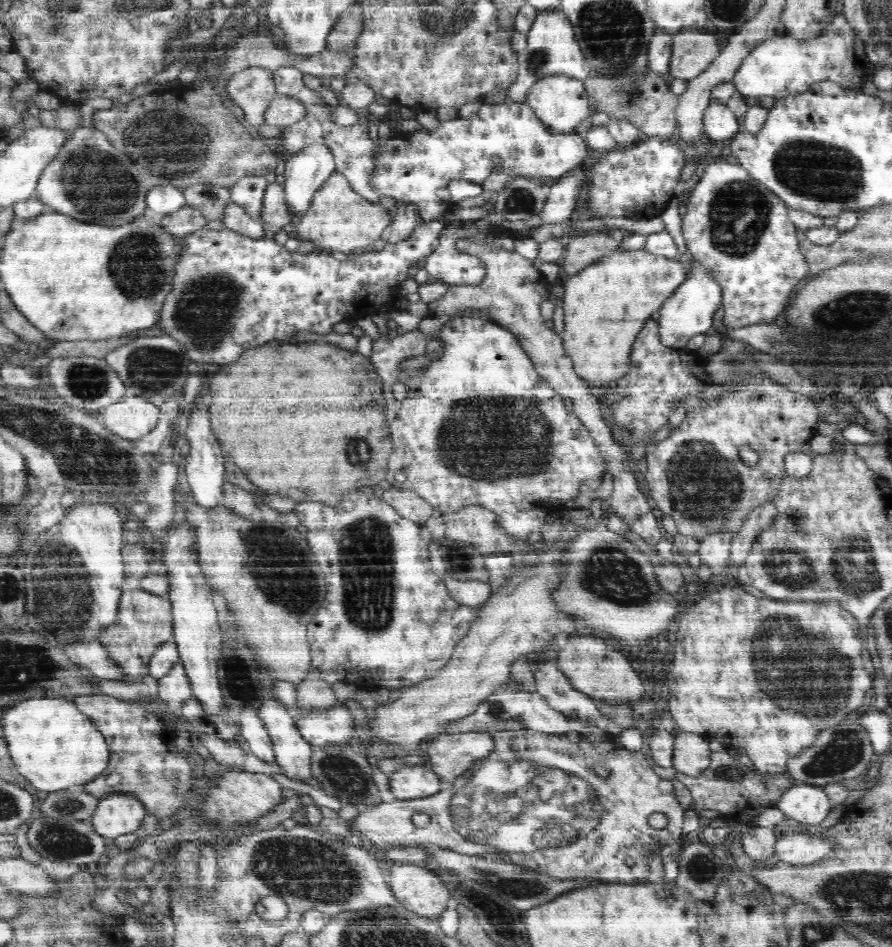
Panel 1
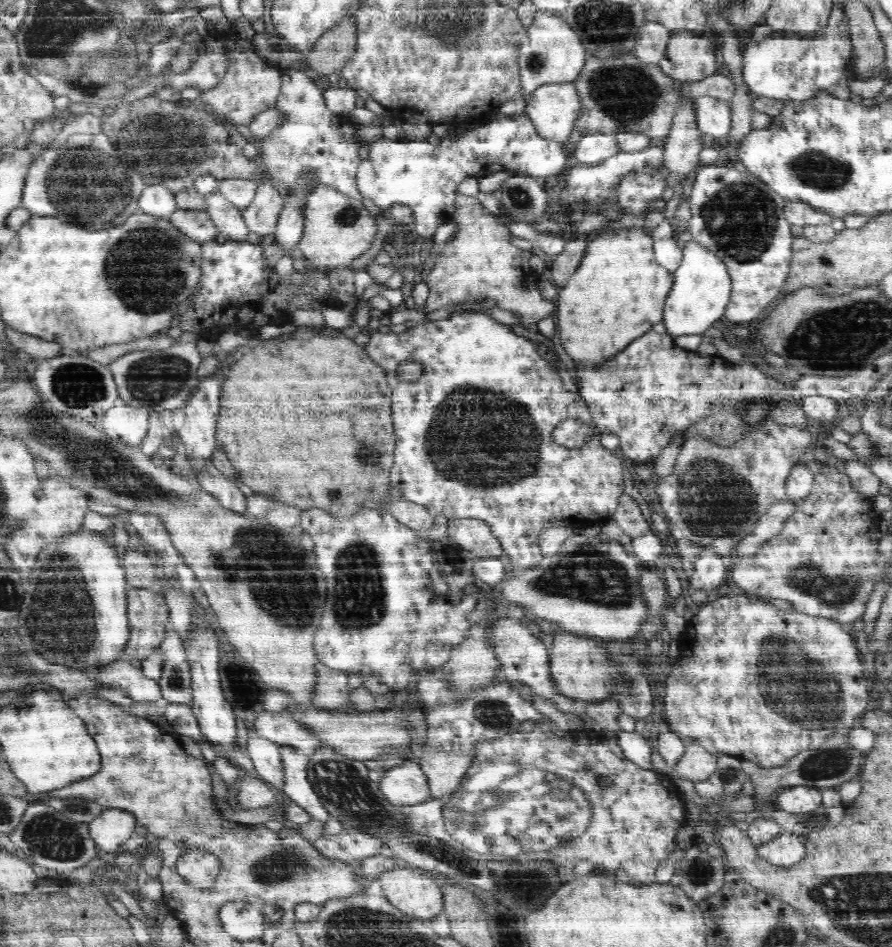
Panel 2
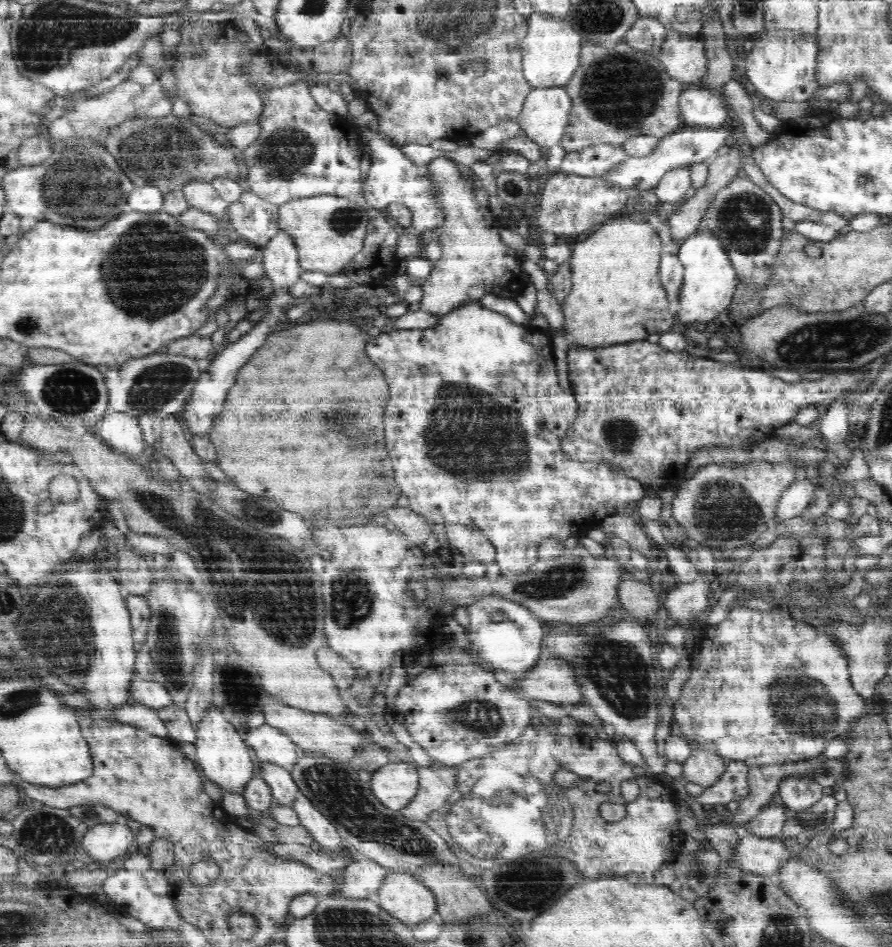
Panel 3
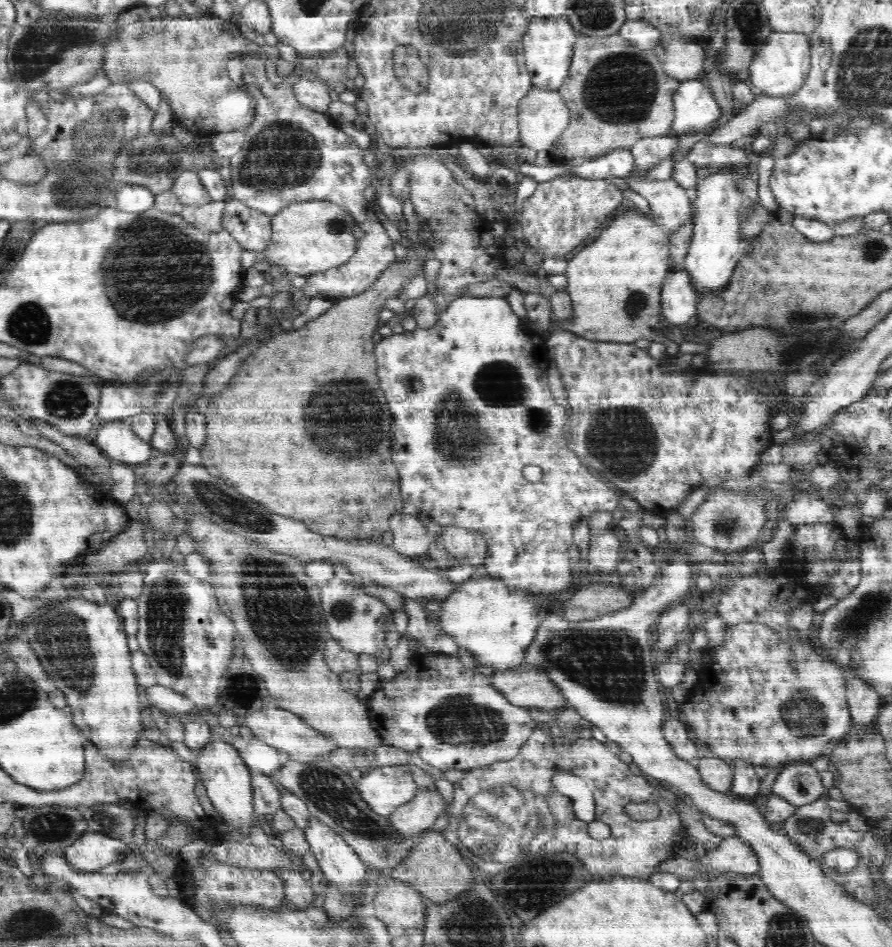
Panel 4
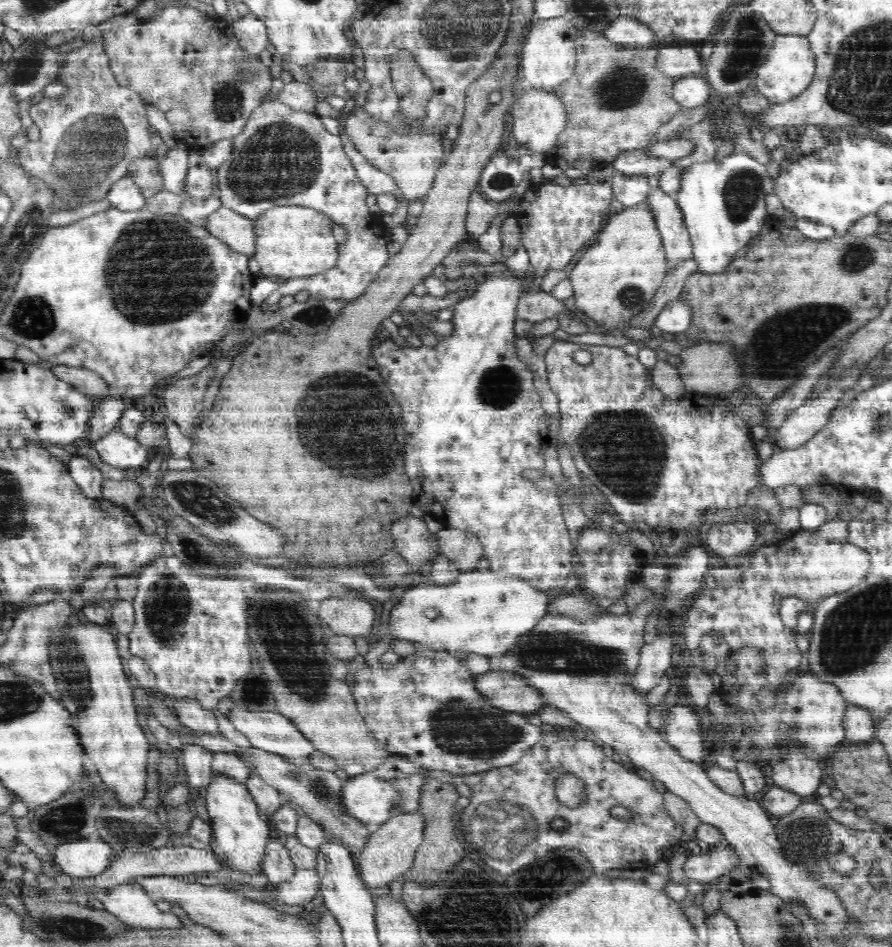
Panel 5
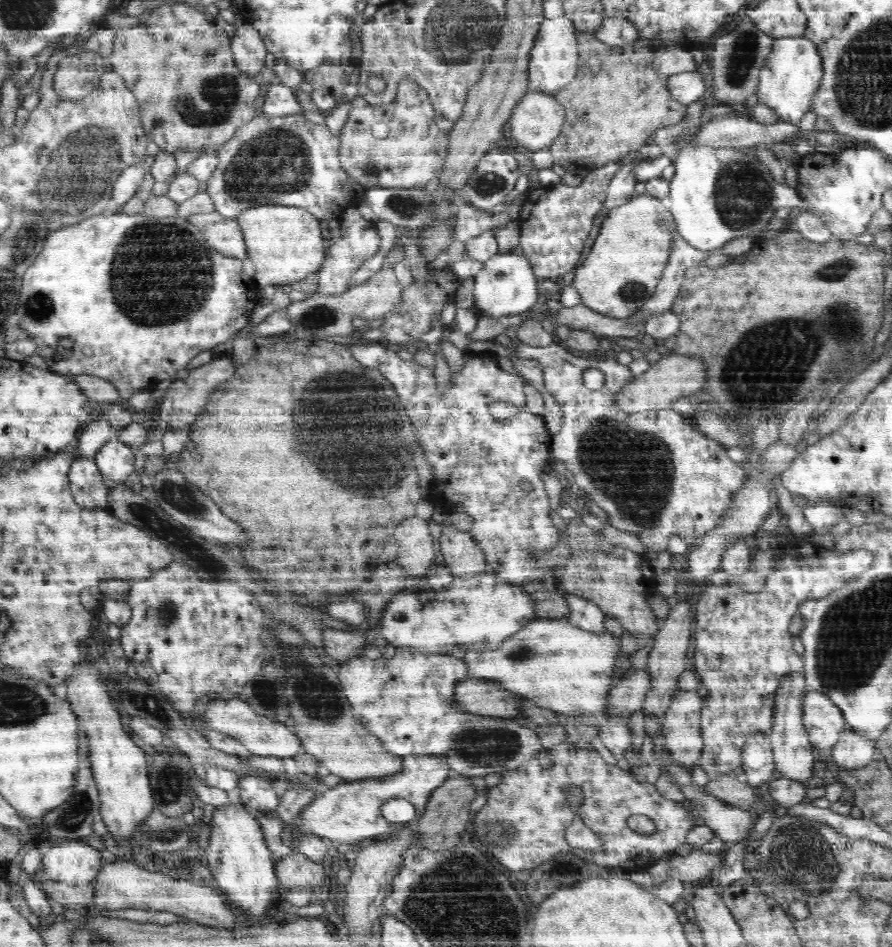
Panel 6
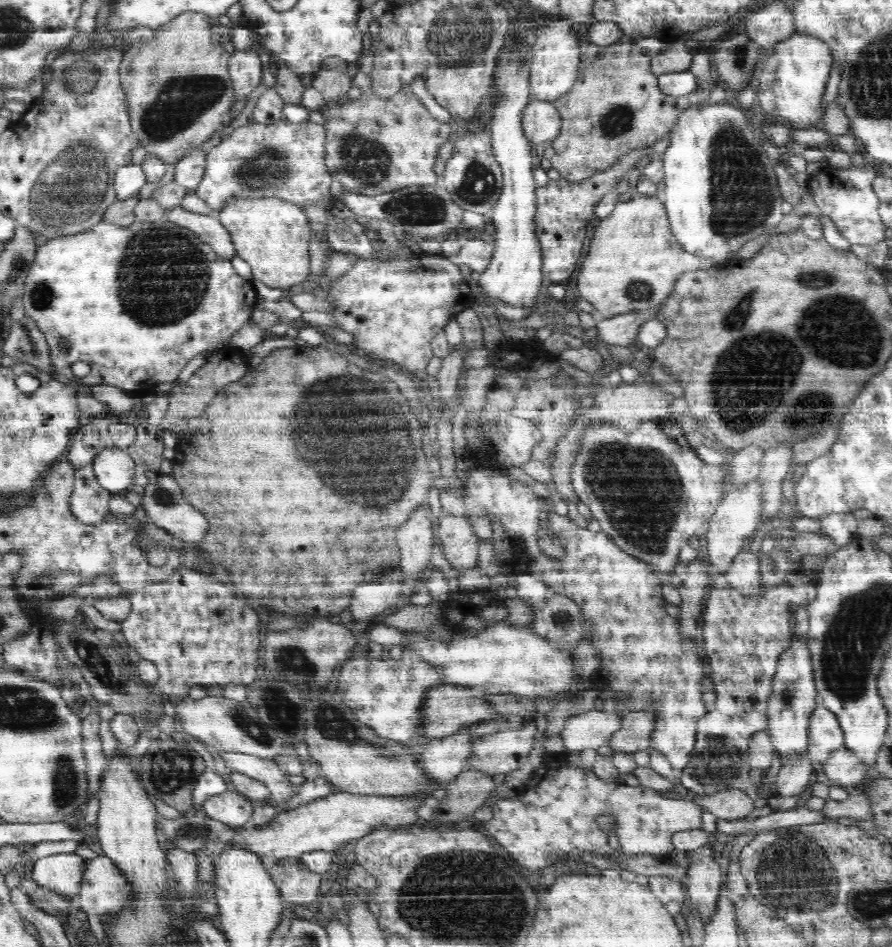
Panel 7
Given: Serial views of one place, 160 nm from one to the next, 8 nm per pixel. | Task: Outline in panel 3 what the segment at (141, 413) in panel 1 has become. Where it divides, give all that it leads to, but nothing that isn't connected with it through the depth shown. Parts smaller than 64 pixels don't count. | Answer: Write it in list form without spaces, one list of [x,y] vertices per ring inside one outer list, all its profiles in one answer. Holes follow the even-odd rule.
[[[109,411],[92,431],[114,450],[136,459],[145,455],[147,444],[137,417],[125,412]]]

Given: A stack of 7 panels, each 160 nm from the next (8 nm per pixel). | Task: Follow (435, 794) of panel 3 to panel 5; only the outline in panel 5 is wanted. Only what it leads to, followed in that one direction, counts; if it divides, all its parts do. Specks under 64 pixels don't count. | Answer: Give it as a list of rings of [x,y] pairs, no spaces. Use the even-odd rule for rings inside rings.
[[[415,811],[393,816],[384,822],[378,829],[369,835],[368,842],[360,850],[358,856],[359,875],[370,892],[374,893],[386,889],[388,884],[396,881],[400,874],[410,870],[419,844],[423,841],[424,830],[423,816],[421,812]]]

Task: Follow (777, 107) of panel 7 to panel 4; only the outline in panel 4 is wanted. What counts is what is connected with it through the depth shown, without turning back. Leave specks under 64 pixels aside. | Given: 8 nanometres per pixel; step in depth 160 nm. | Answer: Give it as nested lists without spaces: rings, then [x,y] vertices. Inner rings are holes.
[[[773,31],[764,46],[758,50],[758,54],[754,54],[754,58],[752,58],[749,66],[749,79],[754,85],[756,94],[772,97],[789,97],[792,94],[796,94],[806,83],[810,69],[810,41],[808,35],[797,32],[786,32],[784,34],[784,32]]]

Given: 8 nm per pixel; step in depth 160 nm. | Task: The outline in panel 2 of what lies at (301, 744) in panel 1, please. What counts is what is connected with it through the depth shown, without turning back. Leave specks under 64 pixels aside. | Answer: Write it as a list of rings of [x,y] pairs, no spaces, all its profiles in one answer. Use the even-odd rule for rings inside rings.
[[[289,746],[280,747],[280,756],[284,767],[284,794],[290,797],[292,803],[306,809],[311,820],[328,822],[332,817],[307,779],[309,757]]]

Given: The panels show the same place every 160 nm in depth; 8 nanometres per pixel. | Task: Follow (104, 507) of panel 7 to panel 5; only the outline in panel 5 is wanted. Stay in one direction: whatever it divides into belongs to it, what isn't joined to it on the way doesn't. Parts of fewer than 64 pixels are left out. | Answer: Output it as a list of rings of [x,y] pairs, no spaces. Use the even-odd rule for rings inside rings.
[[[73,456],[67,466],[69,475],[86,498],[102,497],[103,474],[87,457]]]

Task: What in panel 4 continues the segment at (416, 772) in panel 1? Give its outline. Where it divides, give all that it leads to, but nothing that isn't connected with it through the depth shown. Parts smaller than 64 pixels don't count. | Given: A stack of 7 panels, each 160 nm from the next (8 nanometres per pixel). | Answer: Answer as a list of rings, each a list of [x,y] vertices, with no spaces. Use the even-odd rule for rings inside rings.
[[[407,765],[381,766],[366,771],[357,782],[359,797],[380,816],[390,816],[419,792]]]

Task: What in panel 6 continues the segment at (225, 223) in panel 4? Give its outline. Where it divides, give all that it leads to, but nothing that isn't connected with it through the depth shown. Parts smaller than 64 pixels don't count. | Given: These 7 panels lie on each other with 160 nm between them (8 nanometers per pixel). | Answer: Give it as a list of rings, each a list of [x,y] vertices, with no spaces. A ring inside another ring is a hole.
[[[214,210],[193,214],[186,220],[196,226],[209,246],[214,247],[220,254],[239,258],[241,261],[247,258],[244,235],[236,218],[226,218]]]

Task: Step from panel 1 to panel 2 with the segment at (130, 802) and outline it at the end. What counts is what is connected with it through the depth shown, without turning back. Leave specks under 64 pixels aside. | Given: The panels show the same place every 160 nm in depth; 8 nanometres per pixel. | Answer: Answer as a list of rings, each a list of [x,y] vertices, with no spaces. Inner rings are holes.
[[[106,808],[100,816],[89,822],[89,835],[105,853],[119,853],[124,842],[135,835],[136,819],[131,812]]]

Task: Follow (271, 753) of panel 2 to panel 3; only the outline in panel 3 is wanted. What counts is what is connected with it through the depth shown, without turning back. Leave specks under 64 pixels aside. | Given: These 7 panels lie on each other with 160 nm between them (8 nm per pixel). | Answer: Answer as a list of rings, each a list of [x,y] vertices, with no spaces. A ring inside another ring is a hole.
[[[260,762],[262,778],[270,787],[273,800],[280,806],[294,806],[299,788],[293,781],[289,768],[276,766],[271,762]]]

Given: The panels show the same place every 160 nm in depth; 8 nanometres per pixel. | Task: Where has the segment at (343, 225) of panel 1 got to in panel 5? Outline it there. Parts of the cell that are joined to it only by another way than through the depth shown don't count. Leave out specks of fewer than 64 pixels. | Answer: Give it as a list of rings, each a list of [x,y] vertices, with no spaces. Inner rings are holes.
[[[275,206],[254,220],[256,246],[253,256],[263,276],[283,281],[319,275],[338,260],[340,244],[332,235],[332,222],[320,212],[303,206]]]

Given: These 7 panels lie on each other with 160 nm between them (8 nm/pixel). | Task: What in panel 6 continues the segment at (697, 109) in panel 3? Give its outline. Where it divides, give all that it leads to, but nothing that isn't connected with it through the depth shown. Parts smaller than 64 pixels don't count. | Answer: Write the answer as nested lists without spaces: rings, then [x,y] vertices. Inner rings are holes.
[[[698,71],[683,72],[667,77],[671,96],[685,106],[704,98],[709,90],[709,81]]]

